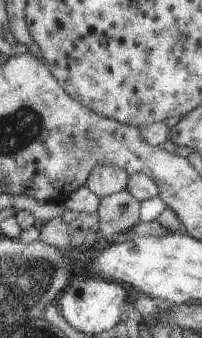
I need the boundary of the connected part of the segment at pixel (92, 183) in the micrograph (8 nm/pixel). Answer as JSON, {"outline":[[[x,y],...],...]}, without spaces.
{"outline":[[[112,165],[99,166],[90,171],[86,179],[86,188],[97,197],[105,197],[125,189],[128,175]]]}

